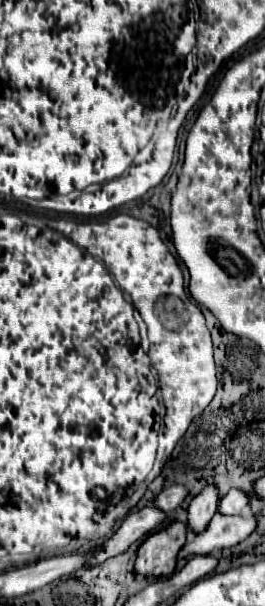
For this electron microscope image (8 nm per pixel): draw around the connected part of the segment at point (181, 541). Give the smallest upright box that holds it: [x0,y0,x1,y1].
[133,521,187,577]

